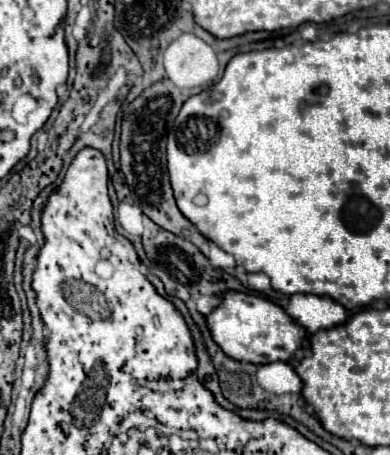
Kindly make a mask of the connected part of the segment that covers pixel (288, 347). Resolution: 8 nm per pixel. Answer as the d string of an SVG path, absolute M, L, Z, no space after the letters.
M232 289L220 295L220 305L210 315L206 315L206 325L212 339L228 357L256 365L270 361L288 361L296 353L296 349L302 347L302 341L306 337L306 329L294 325L294 321L286 317L282 307L260 295L240 293Z

